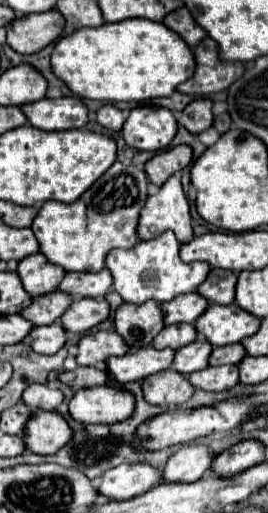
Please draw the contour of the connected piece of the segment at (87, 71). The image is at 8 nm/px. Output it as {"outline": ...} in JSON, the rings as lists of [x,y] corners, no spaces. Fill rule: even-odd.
{"outline":[[[124,19],[122,23],[104,23],[96,29],[76,29],[72,35],[64,35],[52,51],[52,71],[80,97],[104,103],[144,103],[172,95],[180,83],[194,75],[196,63],[192,49],[164,23]]]}

